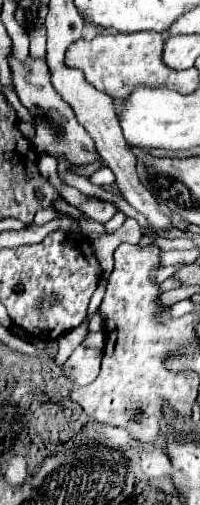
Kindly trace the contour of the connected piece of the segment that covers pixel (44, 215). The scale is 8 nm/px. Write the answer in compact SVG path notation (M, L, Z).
M52 208L41 209L35 214L33 223L37 225L43 225L57 218L60 218L60 215L54 209Z

